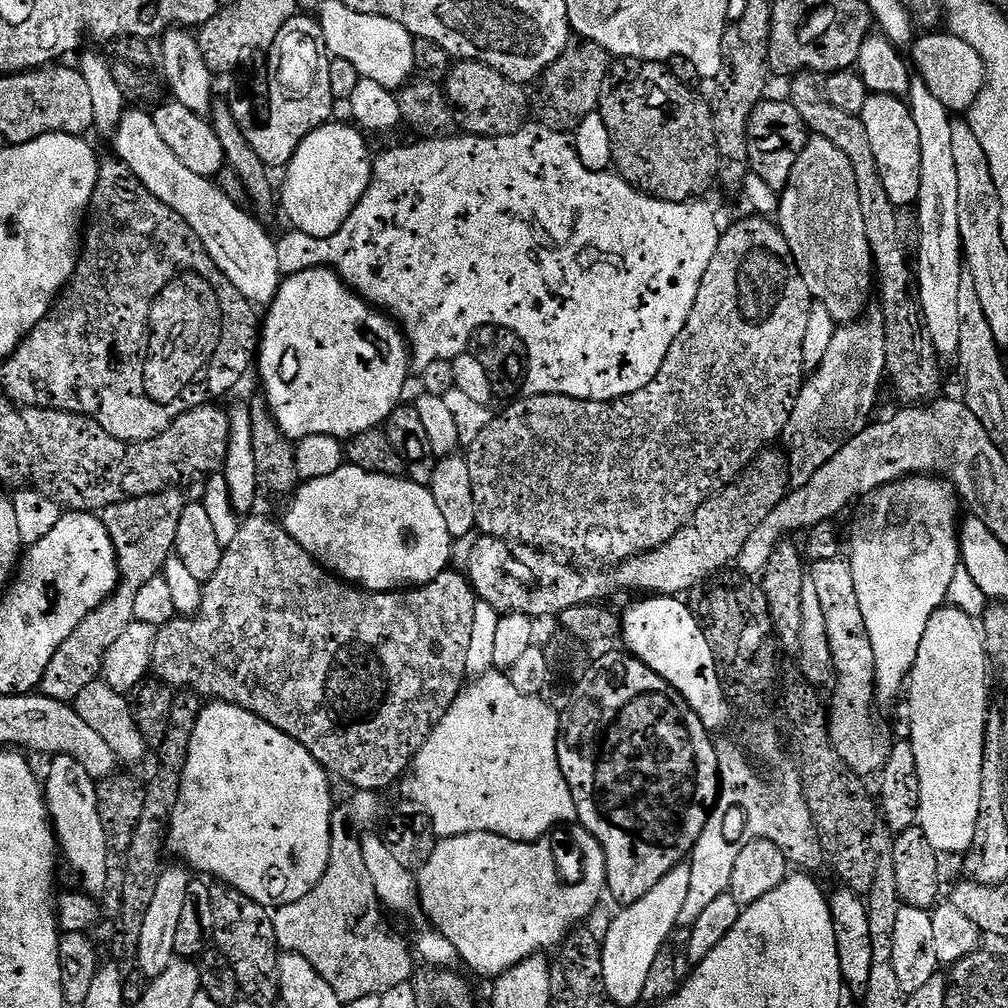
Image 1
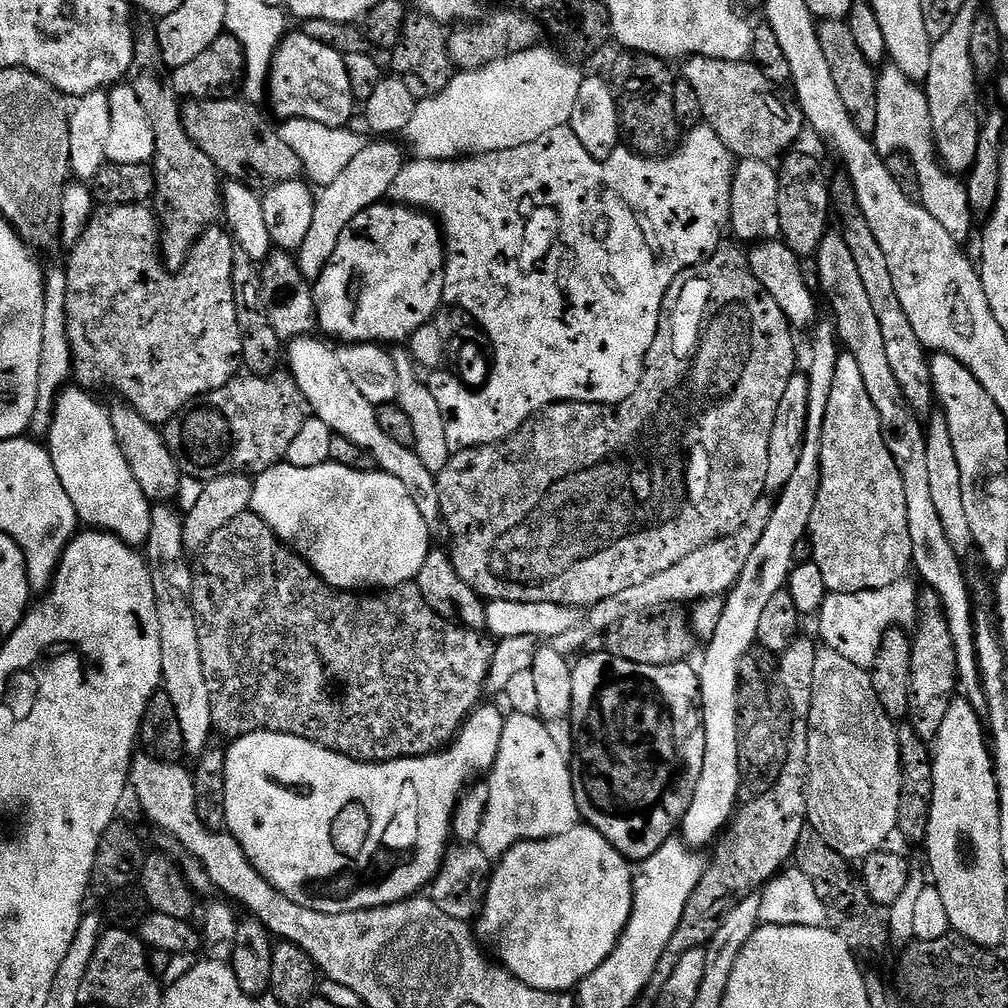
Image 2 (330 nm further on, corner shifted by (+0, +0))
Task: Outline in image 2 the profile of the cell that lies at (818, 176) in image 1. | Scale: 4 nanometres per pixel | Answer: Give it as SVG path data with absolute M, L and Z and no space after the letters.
M829 230L820 239L814 257L816 263L816 276L820 279L820 288L832 307L831 319L839 343L843 351L849 352L858 362L862 370L862 382L866 382L866 394L870 394L870 402L874 402L874 410L878 410L878 418L884 427L884 441L894 458L894 466L898 466L898 474L902 474L902 490L906 490L906 522L910 522L910 542L912 543L912 568L922 579L927 587L938 594L938 598L944 607L944 616L950 626L950 638L954 638L954 654L958 658L958 692L963 699L974 706L974 710L981 714L987 713L988 703L984 687L980 681L980 667L978 666L978 654L976 653L976 622L974 619L974 607L972 608L972 596L968 593L968 580L964 577L964 568L961 557L957 556L954 546L950 546L950 538L946 538L946 529L938 518L938 510L932 501L930 494L930 478L928 477L928 464L926 463L926 432L922 427L921 417L913 412L912 407L906 402L902 394L902 386L898 386L898 378L894 378L894 370L890 370L890 361L886 358L886 346L882 342L882 330L878 327L878 318L874 318L874 309L870 306L870 298L866 295L866 289L862 286L862 278L858 278L858 265L854 263L854 254L850 254L850 246L846 246L843 235L839 231Z

